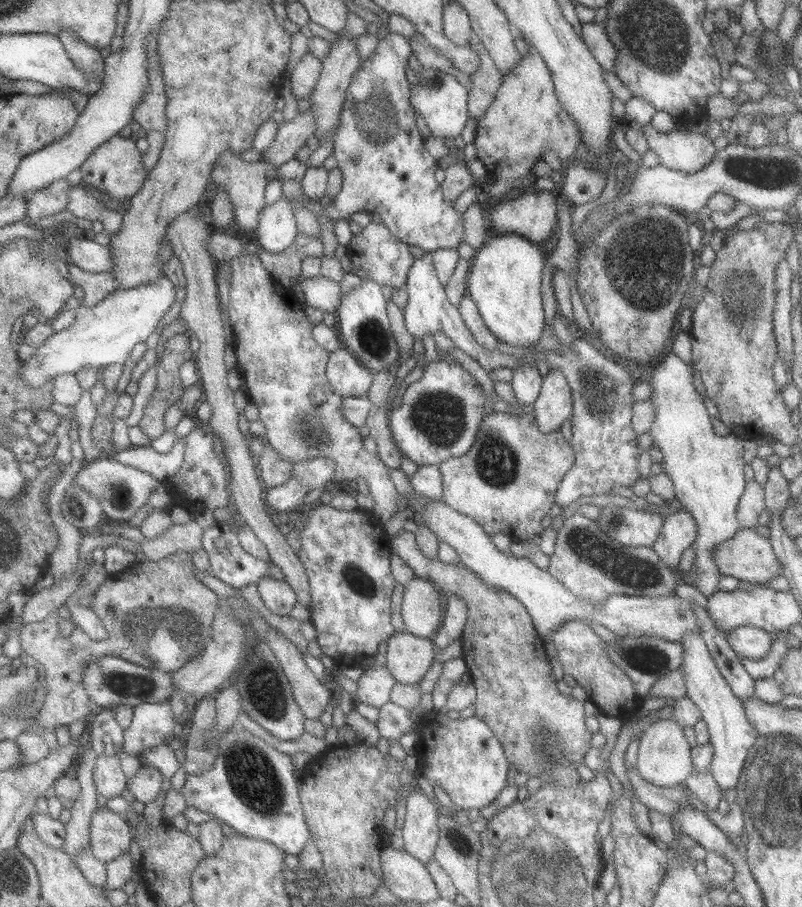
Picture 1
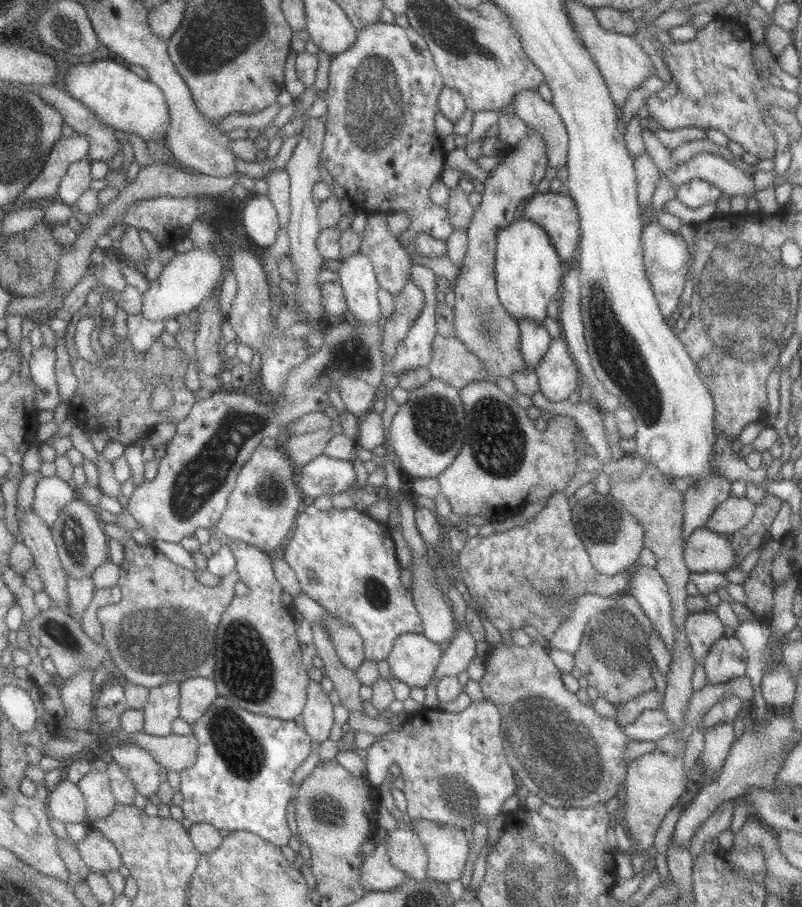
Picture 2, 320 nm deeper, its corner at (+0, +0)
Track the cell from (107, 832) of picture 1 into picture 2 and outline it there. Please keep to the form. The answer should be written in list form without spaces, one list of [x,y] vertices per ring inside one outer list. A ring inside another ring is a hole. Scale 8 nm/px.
[[[91,829],[76,847],[92,872],[106,874],[119,870],[123,864],[119,849],[97,830]]]

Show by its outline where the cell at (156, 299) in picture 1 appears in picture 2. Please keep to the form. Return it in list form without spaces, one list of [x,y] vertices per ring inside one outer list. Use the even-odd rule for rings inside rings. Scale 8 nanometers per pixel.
[[[193,249],[184,254],[175,254],[163,267],[158,279],[151,282],[144,293],[143,310],[139,313],[149,320],[176,320],[191,310],[197,310],[208,298],[219,290],[224,272],[223,260],[215,250]]]

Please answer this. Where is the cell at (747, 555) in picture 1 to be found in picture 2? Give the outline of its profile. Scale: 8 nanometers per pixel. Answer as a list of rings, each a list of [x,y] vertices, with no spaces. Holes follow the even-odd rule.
[[[705,528],[695,529],[684,540],[682,557],[685,566],[691,573],[701,574],[702,572],[721,573],[727,569],[737,568],[739,560],[734,557],[734,552],[727,542],[726,535],[719,535]]]

